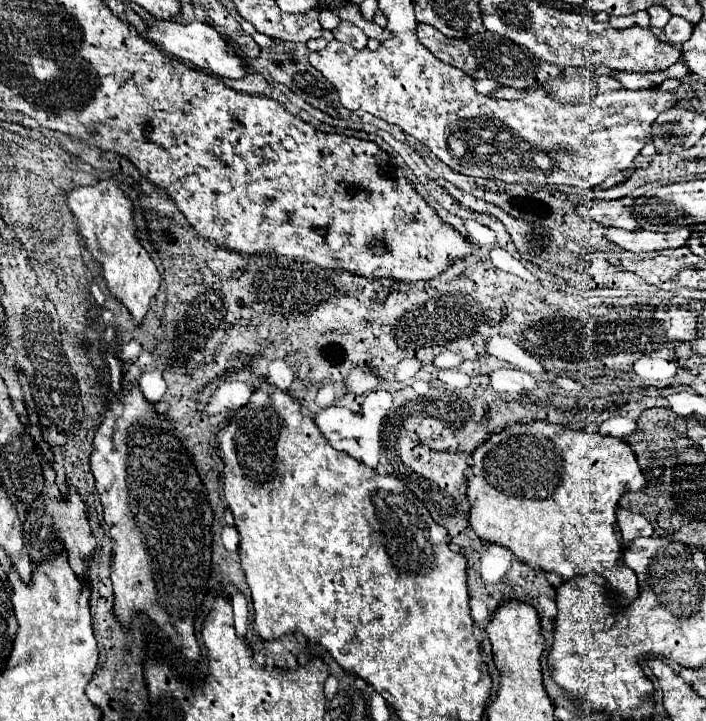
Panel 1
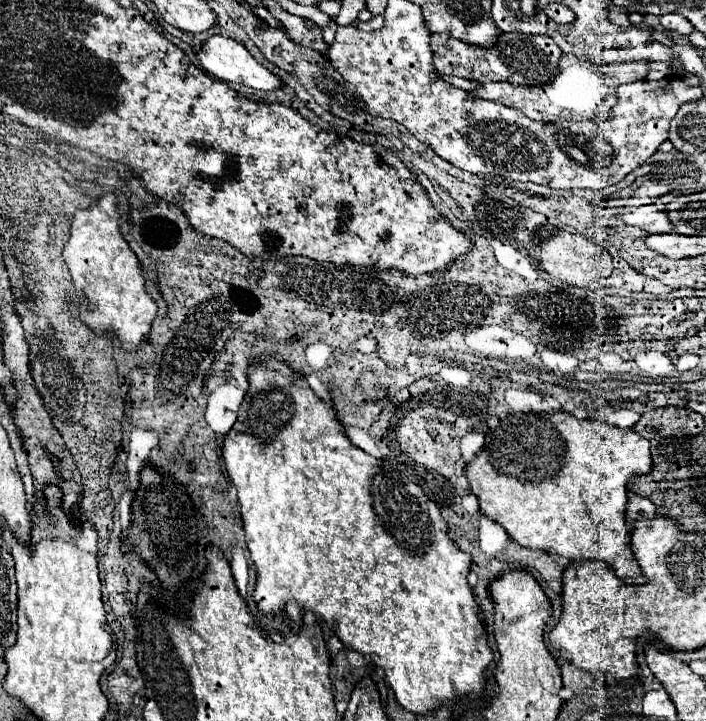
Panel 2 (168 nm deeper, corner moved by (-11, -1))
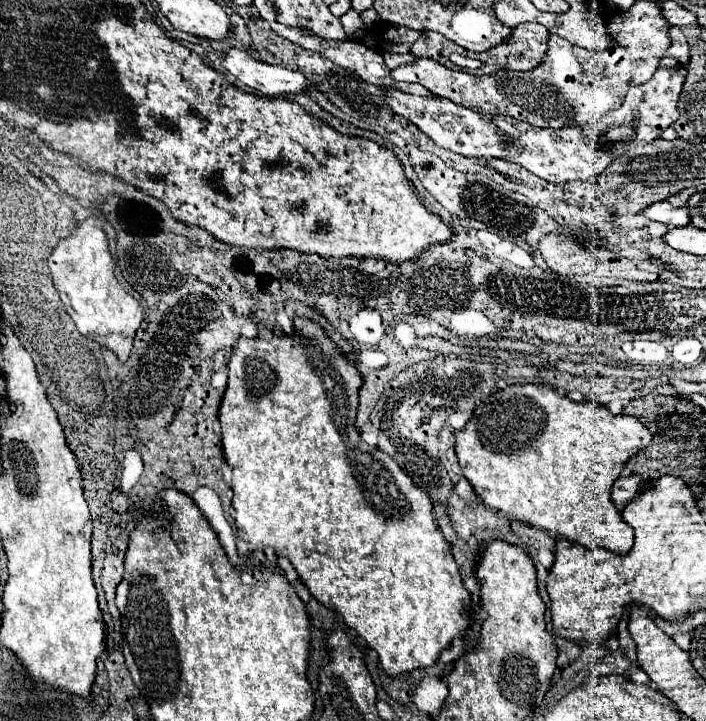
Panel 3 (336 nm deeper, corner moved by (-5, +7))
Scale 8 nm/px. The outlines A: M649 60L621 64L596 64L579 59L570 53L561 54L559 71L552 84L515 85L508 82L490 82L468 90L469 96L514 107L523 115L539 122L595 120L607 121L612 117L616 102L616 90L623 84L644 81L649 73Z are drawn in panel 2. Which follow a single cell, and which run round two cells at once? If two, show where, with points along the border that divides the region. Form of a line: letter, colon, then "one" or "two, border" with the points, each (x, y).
A: one

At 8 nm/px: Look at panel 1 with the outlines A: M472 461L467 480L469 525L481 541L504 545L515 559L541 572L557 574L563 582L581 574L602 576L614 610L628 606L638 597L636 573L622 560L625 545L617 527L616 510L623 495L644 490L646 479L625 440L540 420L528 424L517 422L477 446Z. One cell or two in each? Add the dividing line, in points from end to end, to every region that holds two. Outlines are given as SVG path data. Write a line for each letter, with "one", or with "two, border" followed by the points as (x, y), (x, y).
A: one

